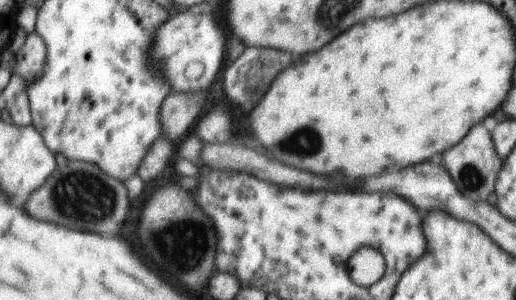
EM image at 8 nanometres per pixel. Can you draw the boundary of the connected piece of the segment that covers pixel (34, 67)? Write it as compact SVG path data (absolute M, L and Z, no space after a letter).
M38 31L31 33L25 44L17 52L17 74L21 74L27 85L39 76L43 76L43 70L47 68L47 56L49 56L49 47L47 41Z

